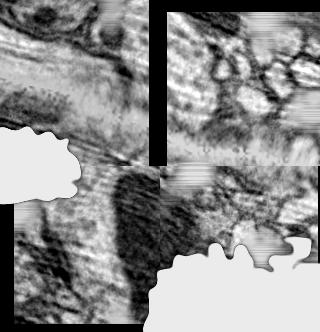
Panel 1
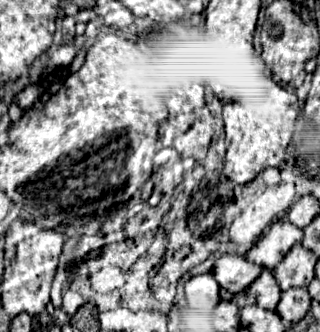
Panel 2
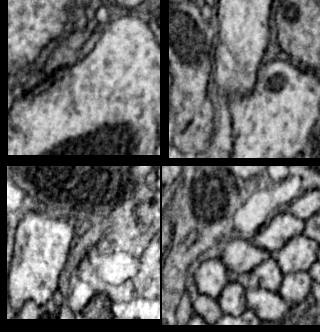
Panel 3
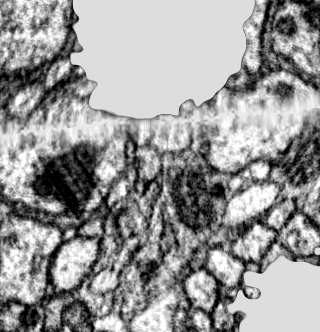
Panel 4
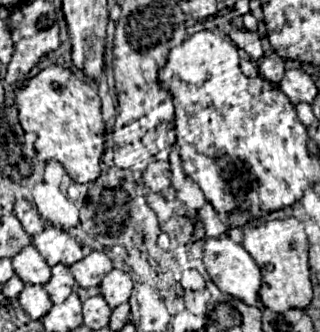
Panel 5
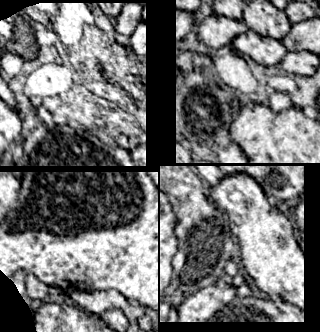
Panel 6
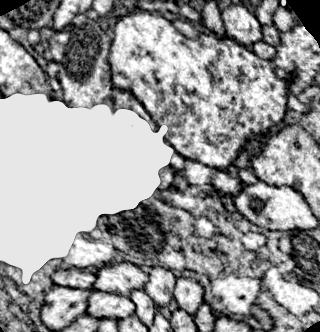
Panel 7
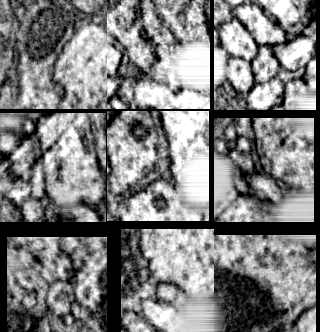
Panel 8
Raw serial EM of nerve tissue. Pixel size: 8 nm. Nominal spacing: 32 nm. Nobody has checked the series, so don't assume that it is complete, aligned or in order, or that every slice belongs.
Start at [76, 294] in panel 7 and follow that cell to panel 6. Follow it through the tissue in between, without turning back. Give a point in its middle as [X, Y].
[311, 34]

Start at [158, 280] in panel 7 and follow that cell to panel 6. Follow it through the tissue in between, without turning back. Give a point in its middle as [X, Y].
[217, 30]

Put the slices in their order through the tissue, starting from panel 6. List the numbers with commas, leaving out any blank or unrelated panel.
6, 1, 3, 2, 8, 4, 5, 7

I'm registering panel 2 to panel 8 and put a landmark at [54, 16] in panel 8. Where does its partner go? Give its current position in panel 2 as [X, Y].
[158, 35]

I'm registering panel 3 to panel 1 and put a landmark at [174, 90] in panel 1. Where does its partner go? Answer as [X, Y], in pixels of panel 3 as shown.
[257, 129]

